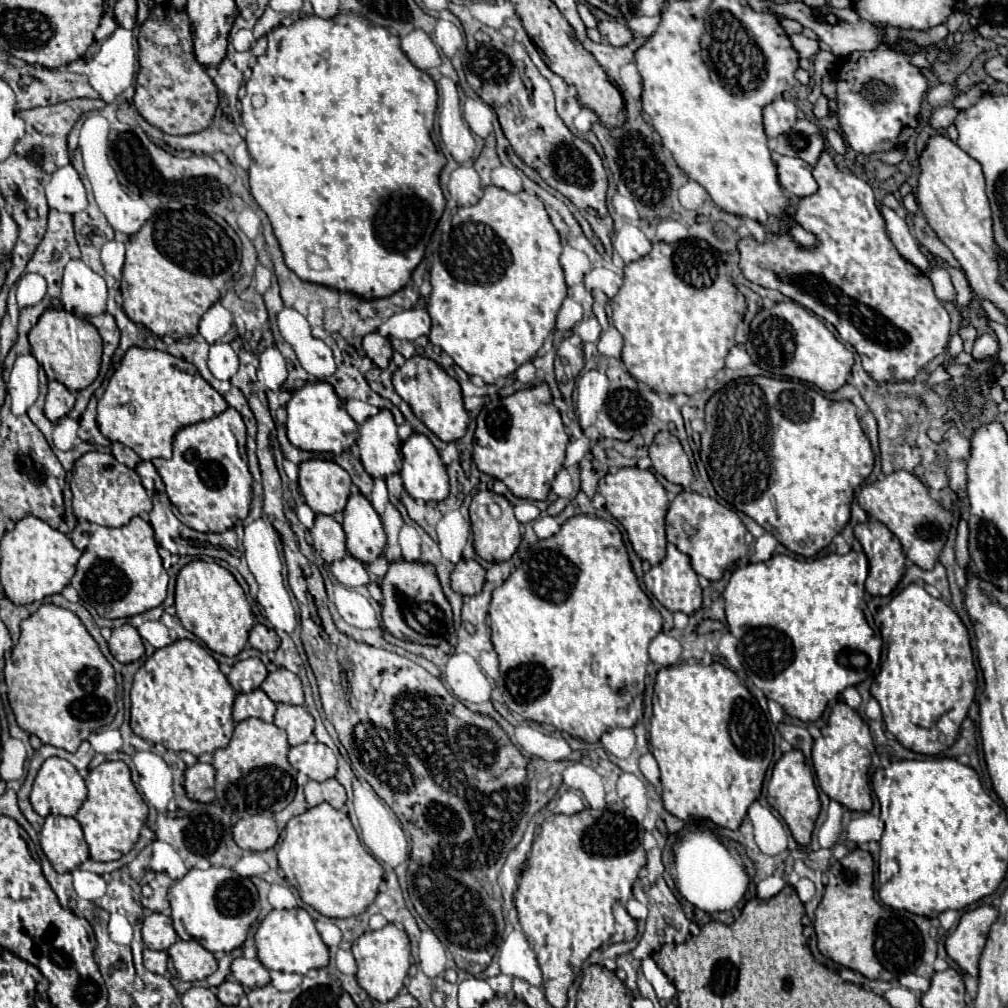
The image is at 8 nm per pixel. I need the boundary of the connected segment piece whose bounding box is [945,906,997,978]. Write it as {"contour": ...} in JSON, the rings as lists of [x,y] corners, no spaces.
{"contour":[[[979,906],[975,910],[967,910],[961,916],[957,930],[947,938],[945,950],[951,960],[959,964],[963,972],[977,978],[979,956],[985,946],[991,924],[997,920],[997,910],[993,906]]]}

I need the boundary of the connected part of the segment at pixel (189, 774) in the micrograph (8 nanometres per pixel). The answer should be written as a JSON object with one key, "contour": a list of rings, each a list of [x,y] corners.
{"contour":[[[197,762],[195,766],[187,768],[185,772],[185,792],[187,798],[195,802],[213,802],[215,792],[215,770],[211,764]]]}

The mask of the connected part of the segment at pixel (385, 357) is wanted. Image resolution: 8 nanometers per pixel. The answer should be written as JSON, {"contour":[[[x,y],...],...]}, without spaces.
{"contour":[[[377,332],[363,338],[363,350],[373,360],[373,364],[381,370],[385,370],[389,366],[389,360],[393,356],[393,348],[391,348],[389,338],[383,338]]]}

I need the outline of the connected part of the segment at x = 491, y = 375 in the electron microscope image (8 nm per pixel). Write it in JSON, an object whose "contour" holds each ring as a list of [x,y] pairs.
{"contour":[[[487,186],[483,198],[473,204],[473,206],[461,206],[453,218],[453,228],[451,234],[445,242],[441,242],[441,248],[435,254],[435,262],[431,264],[431,298],[427,304],[427,312],[431,316],[431,334],[429,334],[429,342],[437,348],[441,348],[441,352],[445,352],[447,356],[451,356],[455,360],[457,366],[461,366],[469,376],[479,376],[485,384],[493,384],[497,378],[501,376],[509,376],[513,374],[521,364],[529,362],[535,358],[537,350],[543,346],[545,338],[553,332],[555,328],[555,316],[557,310],[561,306],[561,302],[567,296],[567,286],[563,280],[563,268],[559,264],[559,256],[561,256],[561,240],[557,230],[553,228],[543,202],[529,192],[517,192],[511,194],[507,190],[501,190],[497,186]]]}

